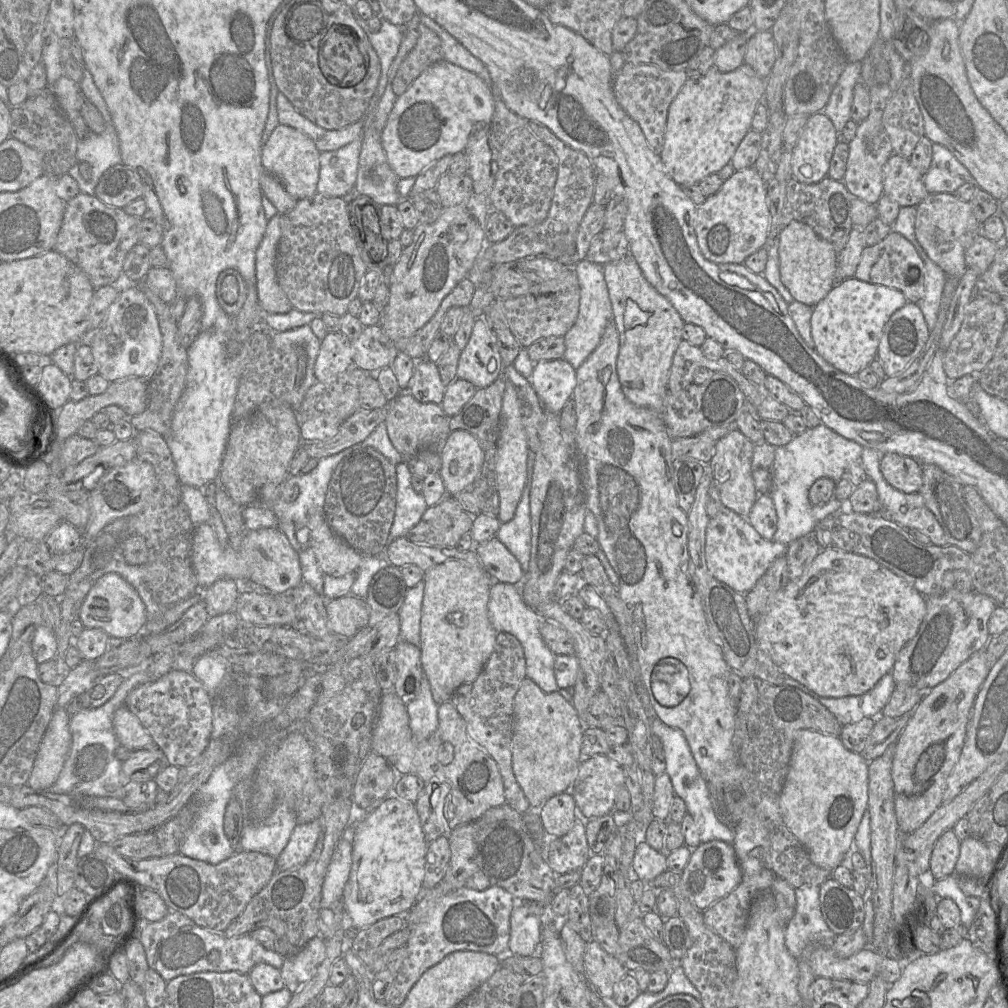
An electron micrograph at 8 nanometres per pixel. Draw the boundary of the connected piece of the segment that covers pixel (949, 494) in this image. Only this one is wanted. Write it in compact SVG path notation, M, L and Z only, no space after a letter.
M922 464L922 473L923 483L918 493L923 496L926 507L934 514L941 525L948 540L948 545L954 545L972 554L979 547L982 530L974 512L964 499L962 492L964 486L934 464Z

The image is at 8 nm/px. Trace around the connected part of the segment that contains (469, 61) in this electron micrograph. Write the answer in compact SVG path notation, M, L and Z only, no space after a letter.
M420 13L419 20L421 24L434 31L441 39L444 60L475 73L491 89L491 76L486 66L478 58L433 19Z

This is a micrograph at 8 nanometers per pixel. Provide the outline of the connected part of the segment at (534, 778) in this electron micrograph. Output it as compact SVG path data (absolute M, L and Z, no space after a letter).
M525 677L514 697L512 768L530 808L539 809L550 797L569 791L583 757L582 724L573 703L560 693L546 693Z

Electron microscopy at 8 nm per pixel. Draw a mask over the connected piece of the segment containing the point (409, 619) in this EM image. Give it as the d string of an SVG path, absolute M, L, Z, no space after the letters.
M424 582L408 588L404 603L398 612L400 620L400 640L421 649L420 620L424 597Z

